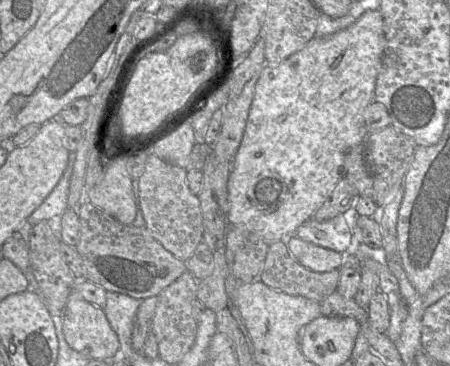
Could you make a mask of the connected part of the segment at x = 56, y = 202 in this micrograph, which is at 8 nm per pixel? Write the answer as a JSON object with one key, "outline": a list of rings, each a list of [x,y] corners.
{"outline":[[[69,152],[67,167],[57,185],[44,201],[27,217],[26,220],[32,226],[42,220],[48,220],[53,216],[61,216],[68,208],[69,181],[74,161],[75,152]]]}

